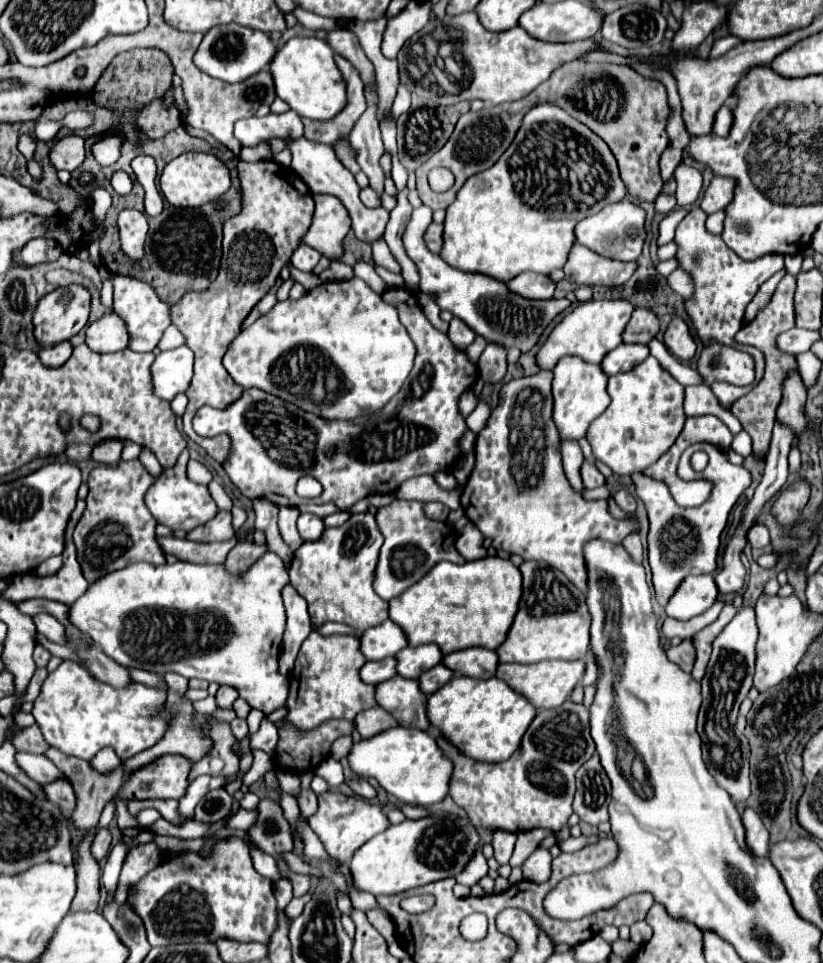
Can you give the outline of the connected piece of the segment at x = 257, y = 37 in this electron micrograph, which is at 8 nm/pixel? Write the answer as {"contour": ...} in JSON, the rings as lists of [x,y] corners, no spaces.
{"contour":[[[221,24],[221,26],[213,26],[203,36],[203,42],[199,44],[193,60],[199,70],[207,72],[213,78],[225,82],[243,82],[245,78],[251,78],[253,74],[267,70],[275,52],[277,52],[277,44],[269,38],[269,34],[239,24]]]}

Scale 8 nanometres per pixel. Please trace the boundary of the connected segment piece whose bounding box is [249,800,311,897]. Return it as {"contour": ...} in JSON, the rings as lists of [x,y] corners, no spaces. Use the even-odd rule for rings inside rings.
{"contour":[[[273,800],[259,802],[257,820],[249,828],[249,838],[261,852],[275,859],[281,877],[293,884],[294,897],[300,897],[309,892],[311,878],[303,874],[295,874],[283,859],[287,852],[293,850],[293,828],[285,820],[279,802],[273,802]]]}

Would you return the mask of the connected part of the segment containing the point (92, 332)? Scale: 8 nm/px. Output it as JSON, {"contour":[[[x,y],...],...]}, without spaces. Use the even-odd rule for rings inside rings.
{"contour":[[[107,314],[87,328],[87,346],[99,354],[119,352],[129,346],[127,324],[115,314]]]}

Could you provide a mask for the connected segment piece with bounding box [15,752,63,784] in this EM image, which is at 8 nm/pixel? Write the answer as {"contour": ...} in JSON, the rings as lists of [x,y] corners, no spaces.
{"contour":[[[17,752],[15,754],[17,766],[35,782],[51,782],[53,778],[61,778],[63,774],[49,762],[49,758],[39,756],[39,754],[29,754],[29,752]]]}

